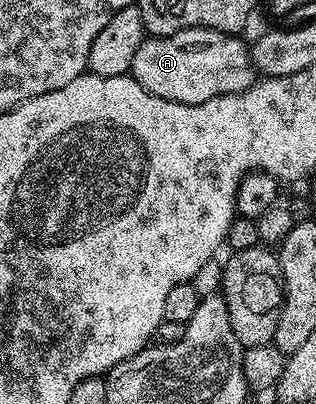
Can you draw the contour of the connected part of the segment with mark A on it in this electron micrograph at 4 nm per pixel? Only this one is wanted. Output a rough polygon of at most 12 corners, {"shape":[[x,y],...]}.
{"shape":[[215,29],[147,36],[129,76],[204,103],[256,80],[247,42]]}

